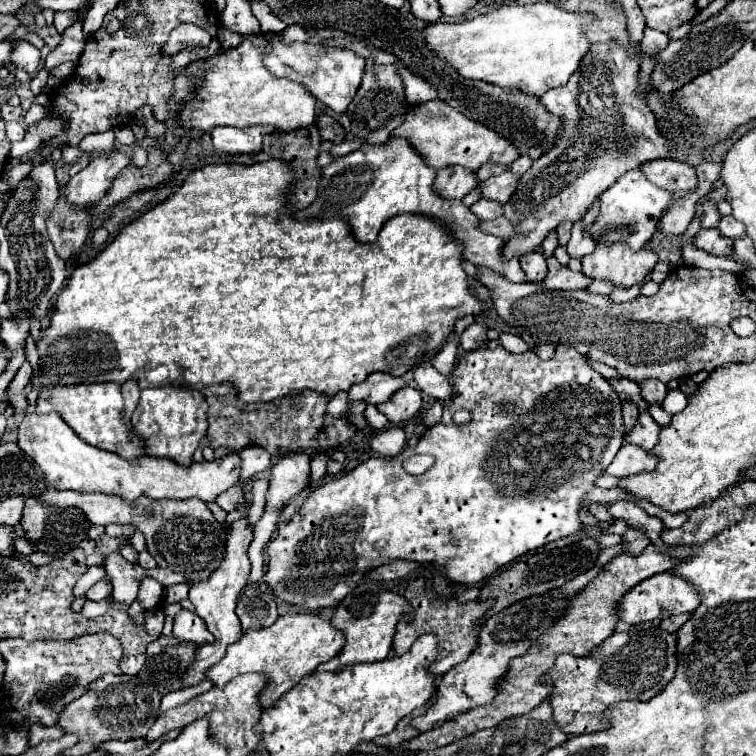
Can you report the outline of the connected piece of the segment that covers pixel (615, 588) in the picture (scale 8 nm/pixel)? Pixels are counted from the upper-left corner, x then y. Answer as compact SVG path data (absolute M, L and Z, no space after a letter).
M652 543L642 551L642 555L632 555L632 553L622 553L618 557L614 557L610 563L604 565L604 571L590 581L584 591L580 591L580 595L576 595L574 601L570 601L568 609L564 611L564 615L560 617L560 621L556 621L554 629L544 633L544 637L540 637L540 641L536 641L528 653L524 657L512 659L510 661L510 671L508 677L504 679L500 693L496 695L496 699L488 705L470 709L462 715L458 715L456 719L444 723L438 729L420 733L418 737L414 737L412 741L406 741L400 749L408 749L408 751L420 751L420 749L436 749L442 745L452 743L454 739L466 737L478 729L486 729L486 727L494 727L500 721L508 719L508 717L516 717L522 713L528 713L530 709L534 709L536 705L540 705L544 699L548 699L548 693L552 691L552 685L542 683L540 679L554 667L554 661L558 655L562 653L570 653L576 657L588 657L592 653L594 647L598 647L606 637L610 637L614 633L614 625L620 621L620 599L638 583L642 583L644 579L656 575L656 573L664 573L674 569L676 565L680 565L682 559L680 557L672 557L668 553L660 553Z

